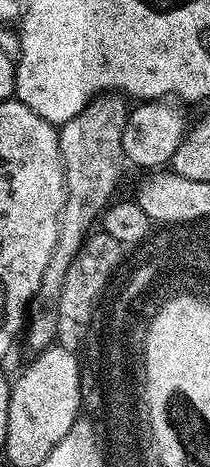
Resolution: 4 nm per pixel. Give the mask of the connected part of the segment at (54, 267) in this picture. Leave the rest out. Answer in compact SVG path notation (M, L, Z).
M109 92L87 103L83 112L60 127L61 159L65 170L65 202L61 209L60 234L56 238L55 251L43 272L43 280L37 296L29 309L25 337L35 352L44 350L56 341L57 328L61 325L56 302L61 295L63 280L71 261L81 250L95 221L104 213L106 206L114 199L114 192L126 169L123 152L123 128L127 124L130 107L124 97Z

